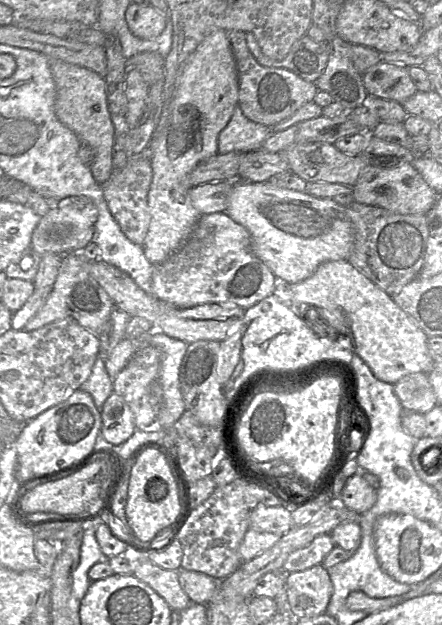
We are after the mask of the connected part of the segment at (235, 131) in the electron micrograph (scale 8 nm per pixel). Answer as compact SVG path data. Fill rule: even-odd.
M237 105L228 124L218 136L218 153L249 152L260 149L271 134L271 129L248 119Z

